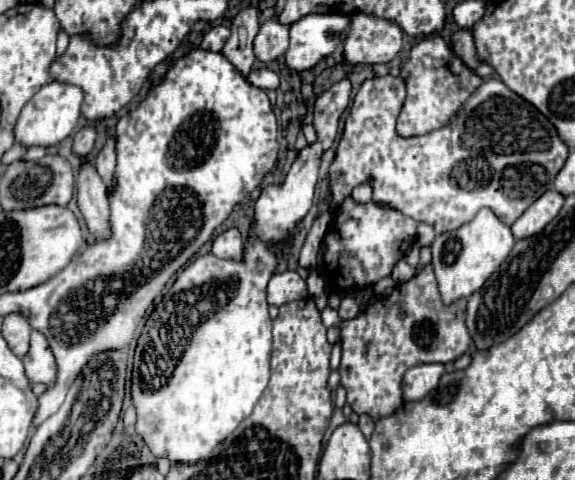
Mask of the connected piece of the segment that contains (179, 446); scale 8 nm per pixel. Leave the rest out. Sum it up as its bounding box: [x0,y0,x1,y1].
[131,79,351,463]

